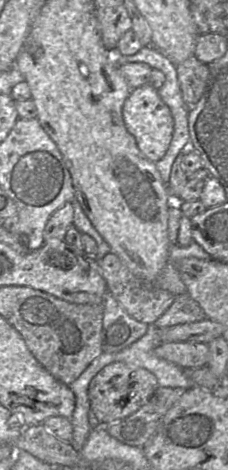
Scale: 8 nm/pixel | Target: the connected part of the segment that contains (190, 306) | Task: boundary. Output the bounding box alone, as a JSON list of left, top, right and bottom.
[153,292,206,328]

